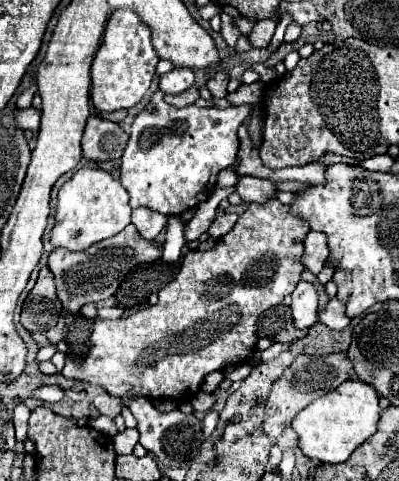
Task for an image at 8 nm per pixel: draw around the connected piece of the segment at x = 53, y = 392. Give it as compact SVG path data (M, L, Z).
M42 387L34 391L34 399L42 399L42 401L62 401L64 399L64 391L60 387Z

